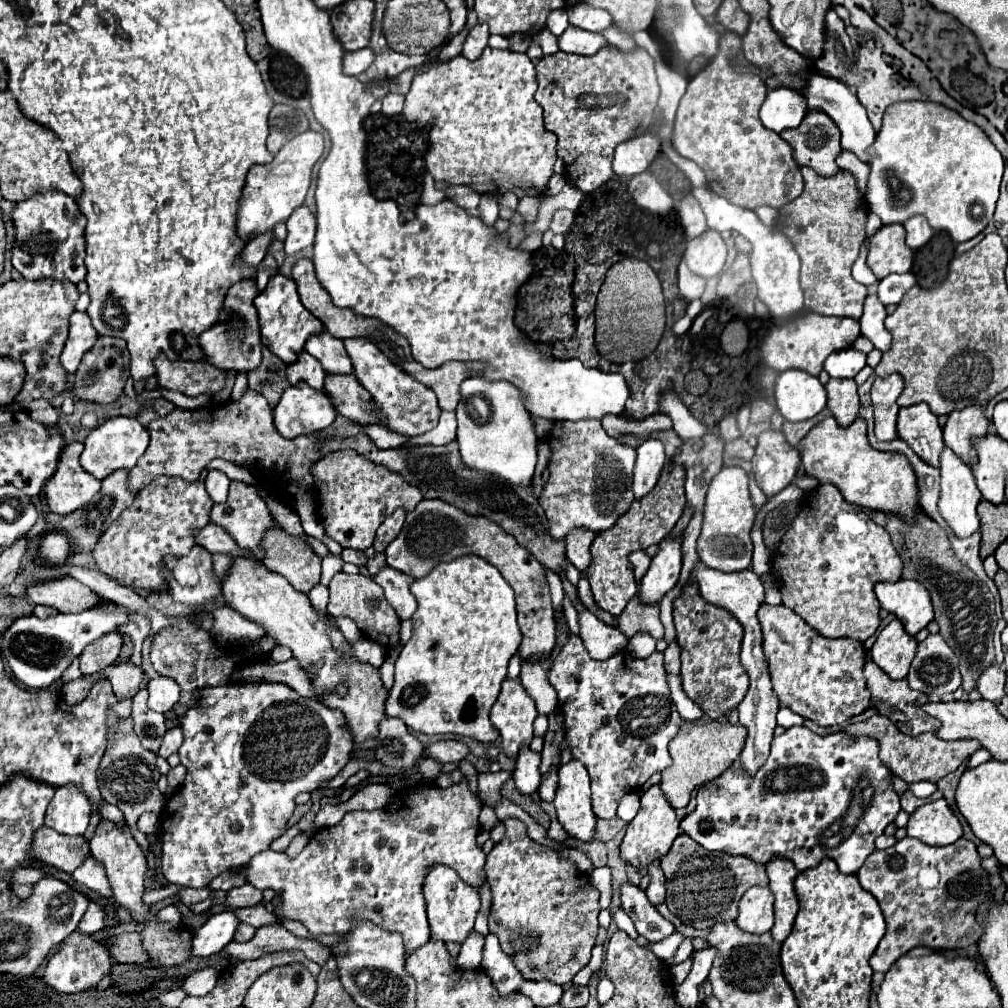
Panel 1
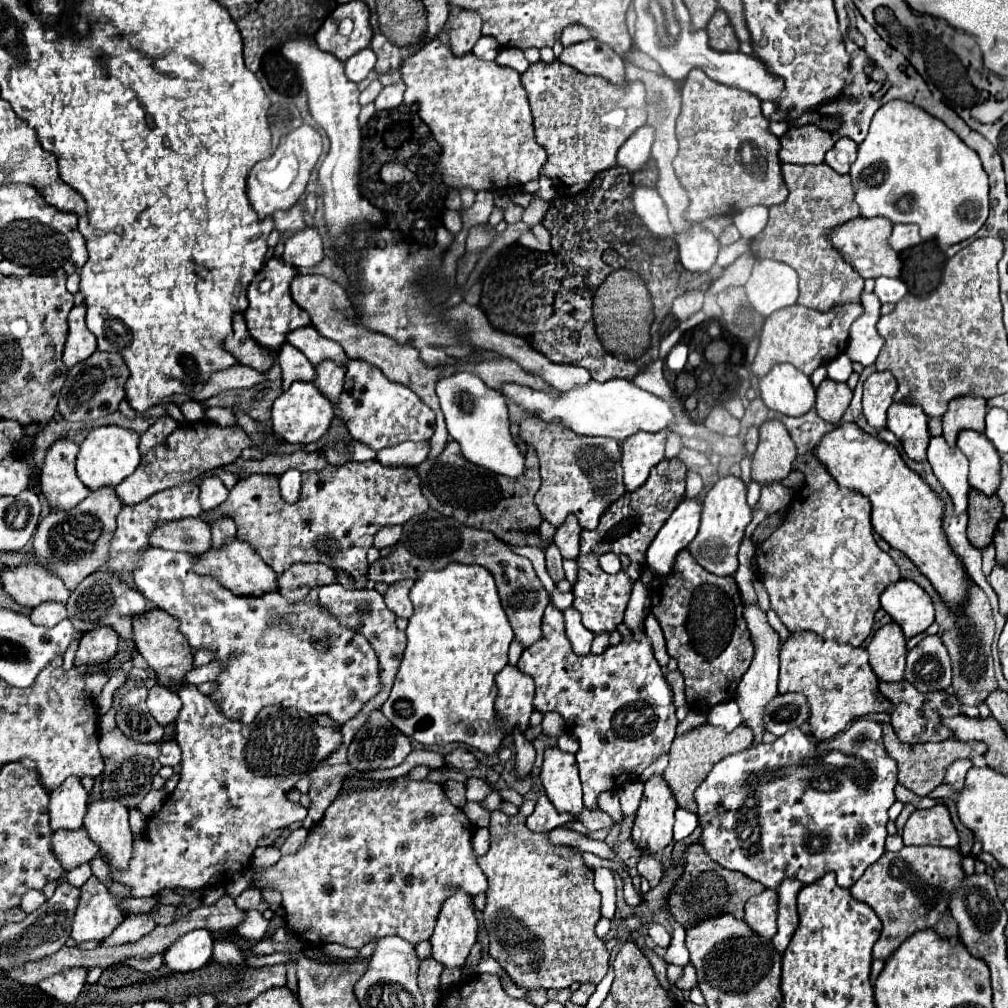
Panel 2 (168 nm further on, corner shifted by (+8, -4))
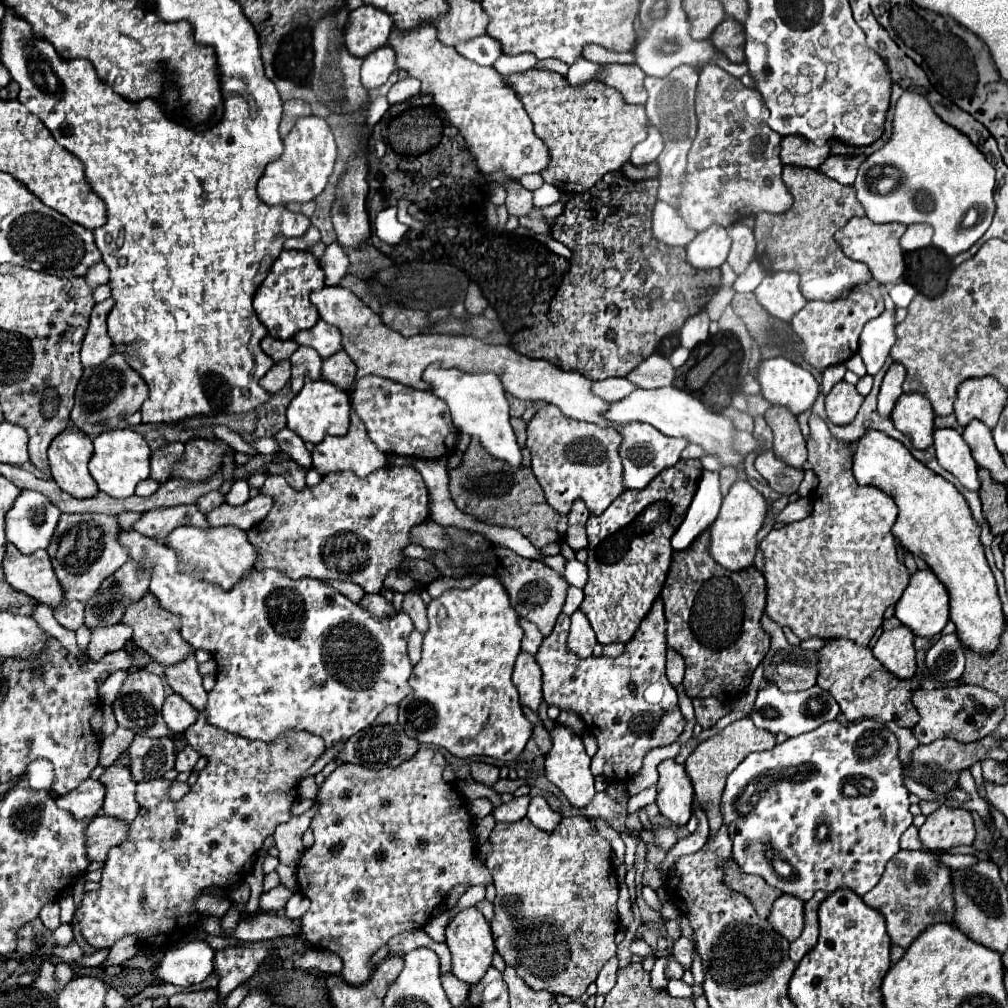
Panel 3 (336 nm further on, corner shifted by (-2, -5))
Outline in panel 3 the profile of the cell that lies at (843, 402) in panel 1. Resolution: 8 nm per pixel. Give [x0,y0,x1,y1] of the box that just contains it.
[825,380,863,424]

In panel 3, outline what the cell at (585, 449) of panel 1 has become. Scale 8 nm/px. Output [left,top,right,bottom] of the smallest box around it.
[527,404,625,516]

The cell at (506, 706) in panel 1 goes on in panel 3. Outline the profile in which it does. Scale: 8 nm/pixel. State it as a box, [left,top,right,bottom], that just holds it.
[513,654,543,712]

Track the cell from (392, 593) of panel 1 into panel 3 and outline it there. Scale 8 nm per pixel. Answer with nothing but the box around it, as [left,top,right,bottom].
[401,590,429,632]

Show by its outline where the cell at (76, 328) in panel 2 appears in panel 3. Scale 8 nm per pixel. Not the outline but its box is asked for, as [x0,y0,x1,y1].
[81,298,113,366]

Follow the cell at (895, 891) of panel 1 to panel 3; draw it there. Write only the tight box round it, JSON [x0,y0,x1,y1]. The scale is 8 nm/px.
[863,850,955,948]

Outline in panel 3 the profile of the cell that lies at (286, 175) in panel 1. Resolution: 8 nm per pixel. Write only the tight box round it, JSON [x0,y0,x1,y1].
[257,116,337,206]

